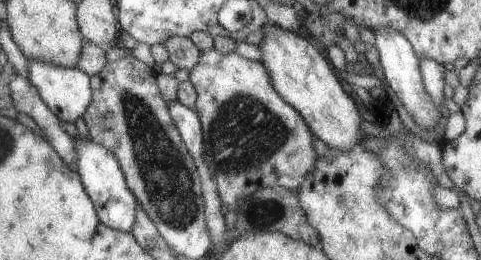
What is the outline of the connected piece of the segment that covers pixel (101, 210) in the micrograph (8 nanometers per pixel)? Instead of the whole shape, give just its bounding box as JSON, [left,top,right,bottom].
[72,134,136,232]

